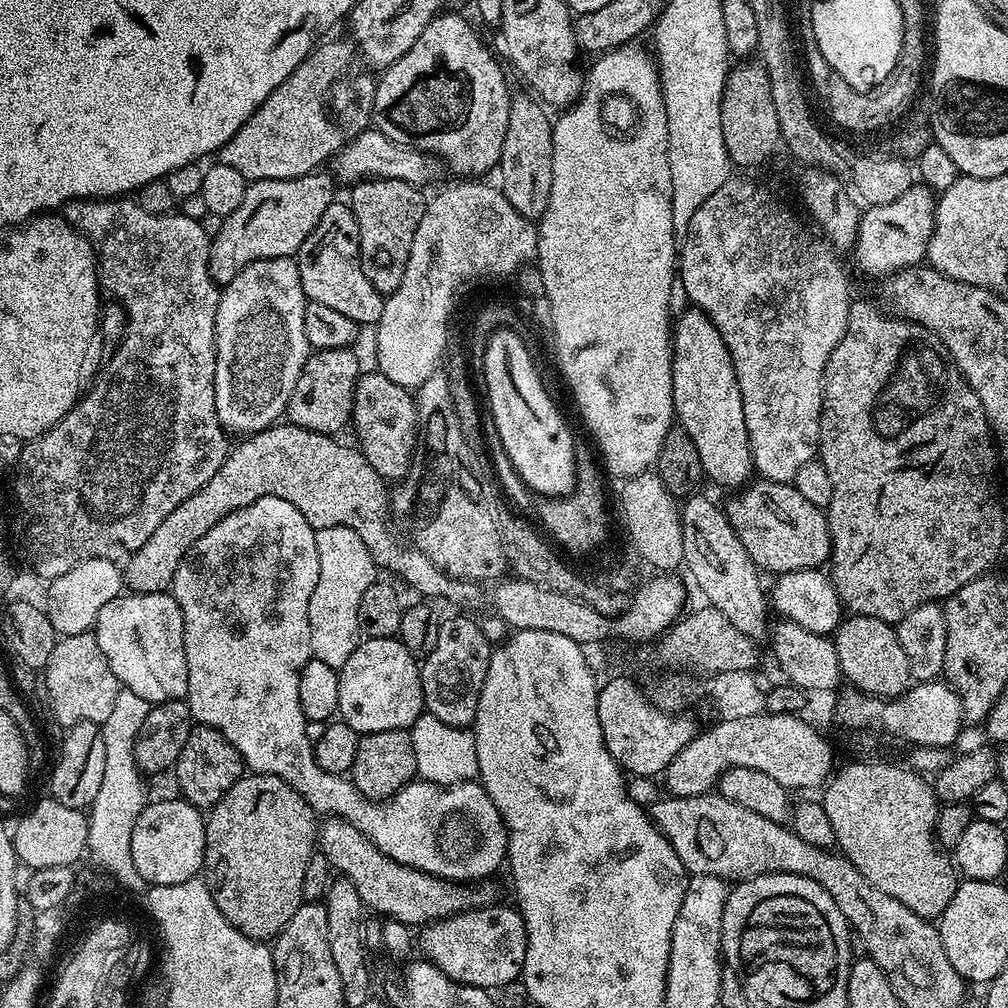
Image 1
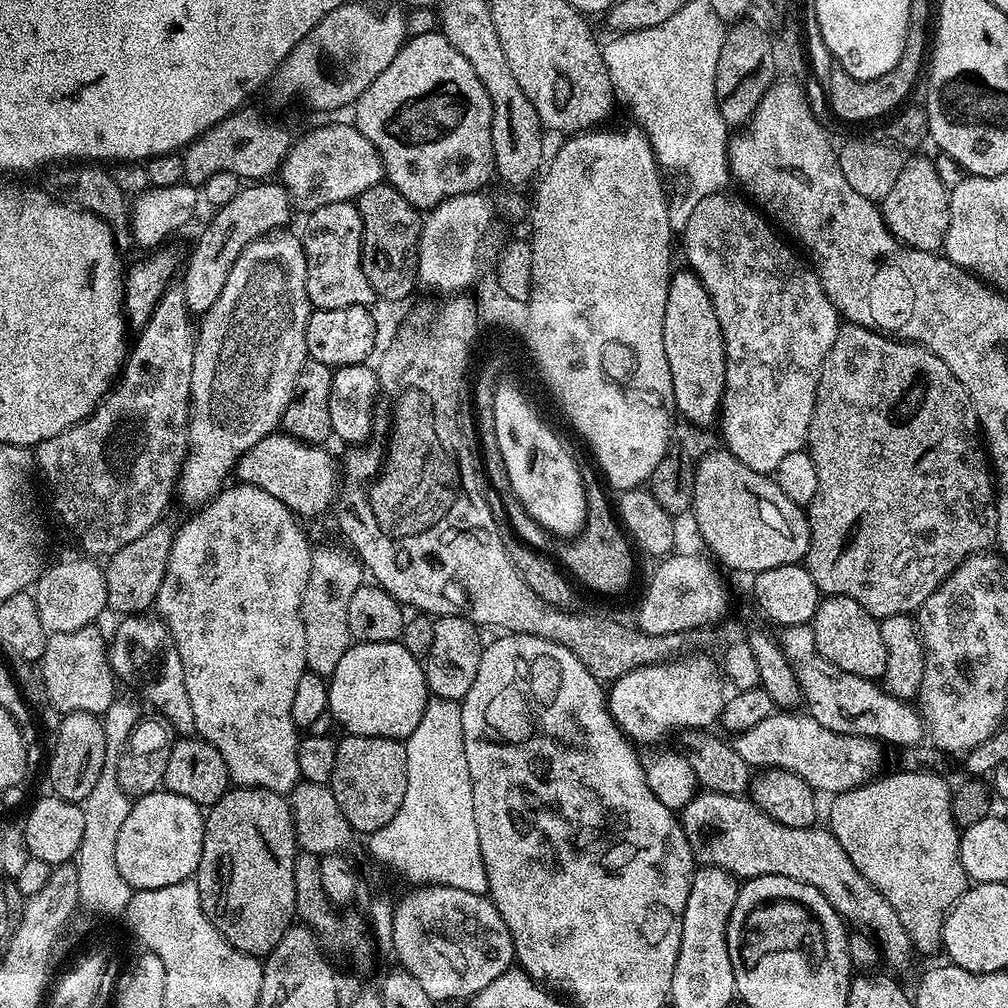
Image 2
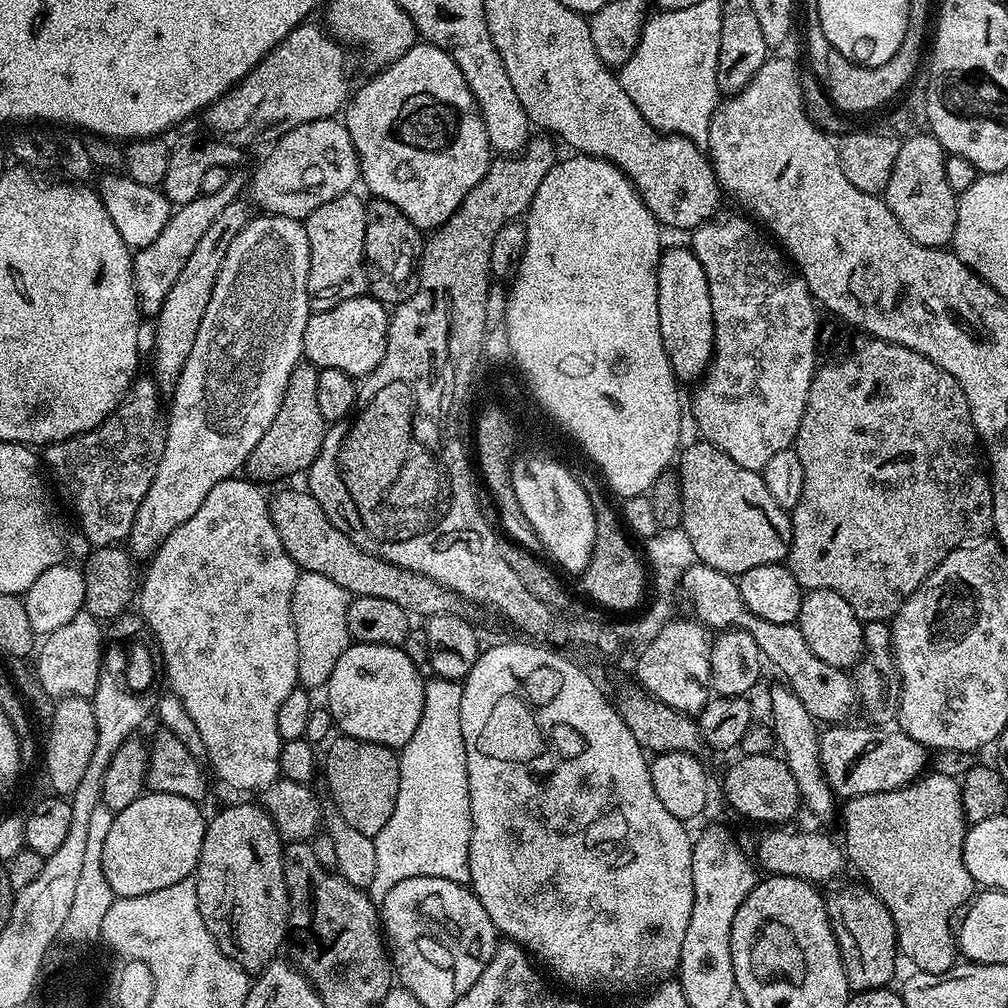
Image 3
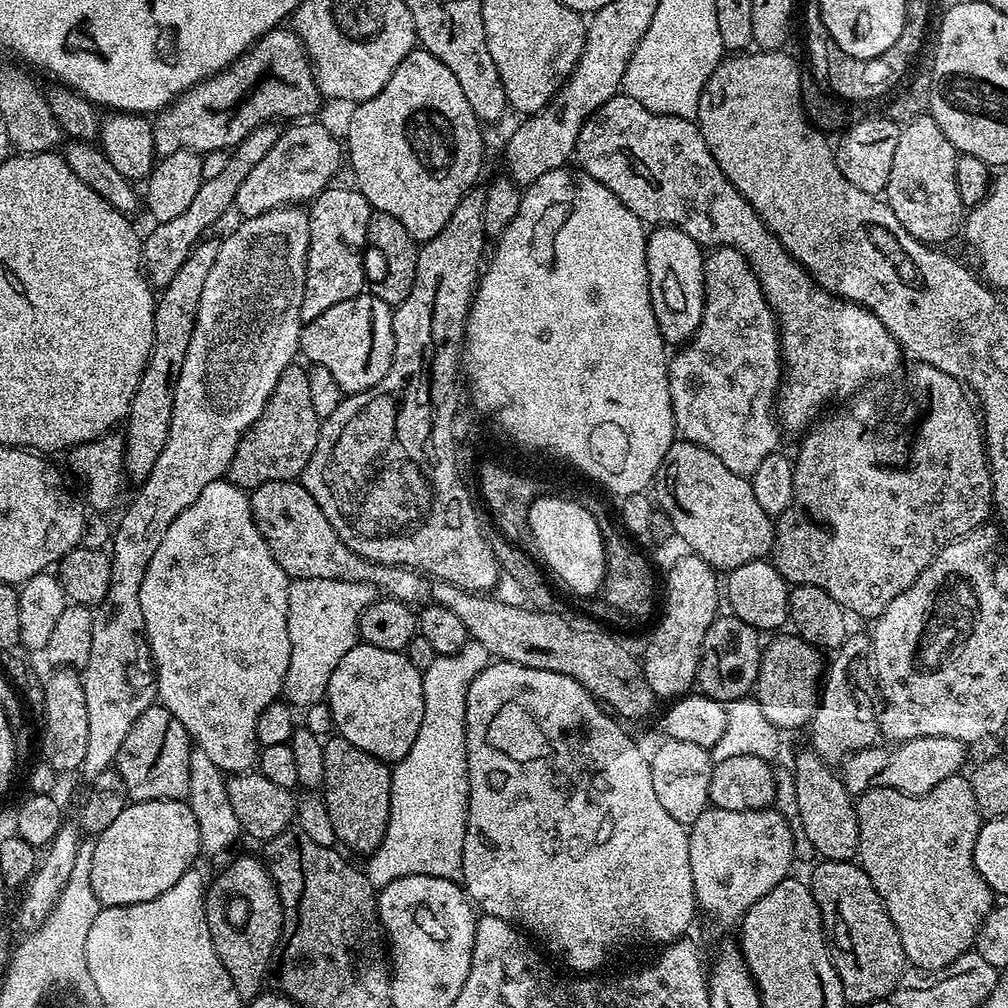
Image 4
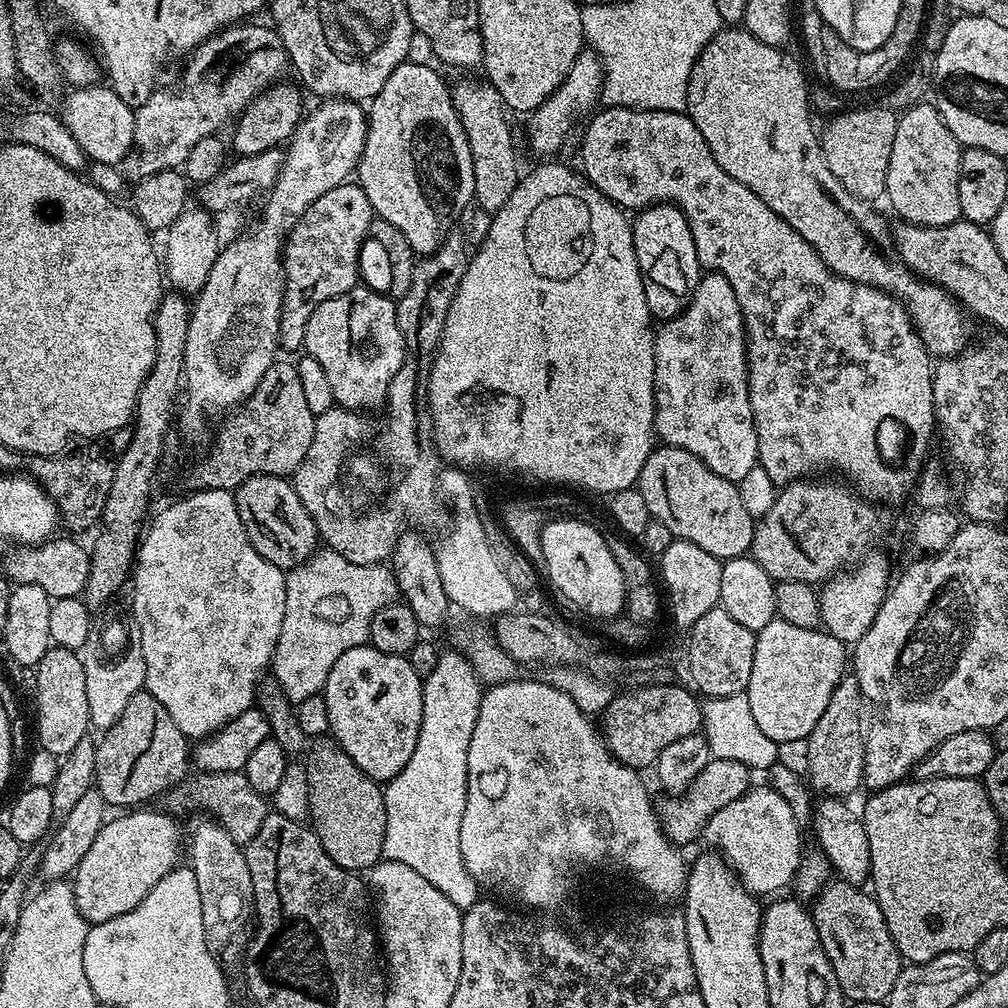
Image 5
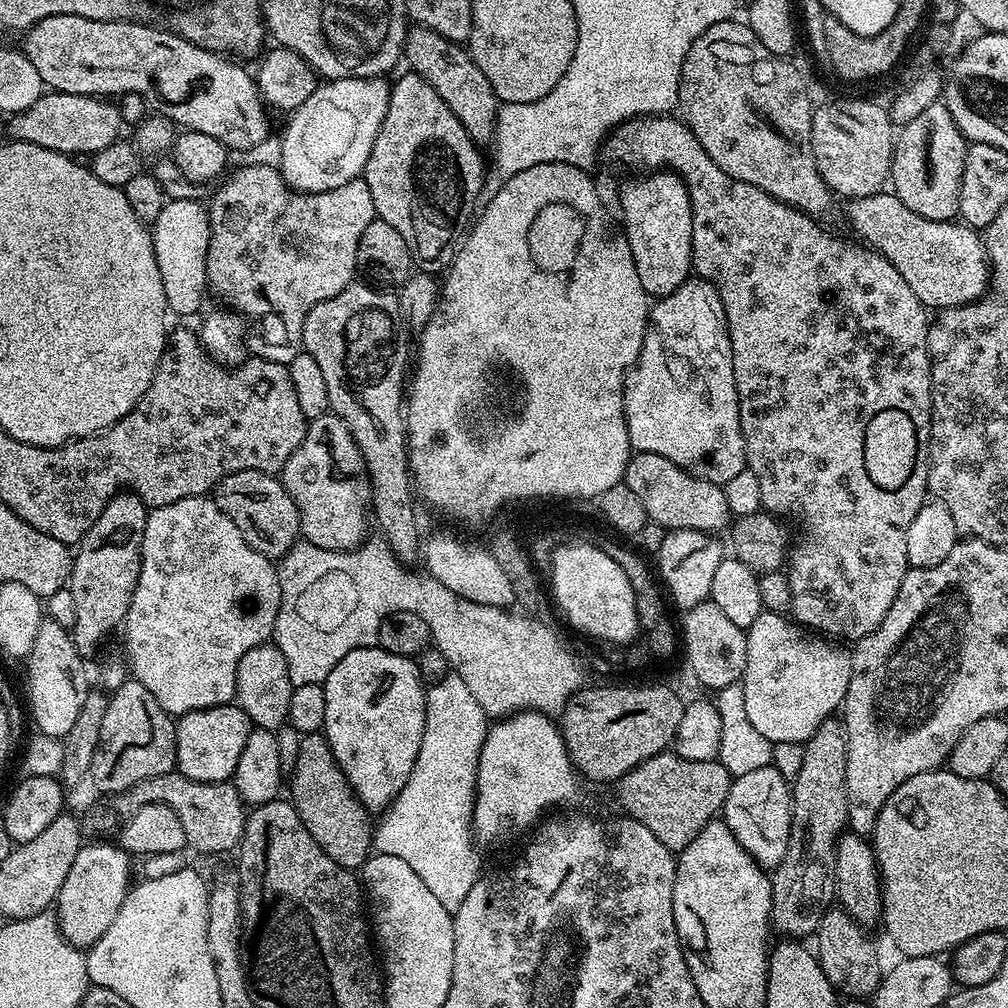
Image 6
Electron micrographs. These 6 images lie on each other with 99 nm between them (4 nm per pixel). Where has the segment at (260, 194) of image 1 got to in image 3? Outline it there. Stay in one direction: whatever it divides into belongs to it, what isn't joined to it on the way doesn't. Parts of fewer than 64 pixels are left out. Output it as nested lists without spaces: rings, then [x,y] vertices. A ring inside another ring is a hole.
[[[237,198],[207,227],[206,234],[199,239],[197,246],[190,253],[190,258],[186,258],[181,274],[175,279],[174,286],[170,288],[165,298],[165,304],[154,317],[156,349],[152,352],[150,376],[161,389],[175,389],[178,378],[182,374],[182,366],[186,366],[186,358],[194,347],[194,338],[198,338],[198,326],[202,322],[202,314],[206,314],[206,306],[210,306],[210,294],[214,290],[218,270],[222,270],[222,258],[226,258],[226,250],[230,250],[230,242],[234,242],[236,235],[249,222],[249,205],[245,204],[243,199]]]

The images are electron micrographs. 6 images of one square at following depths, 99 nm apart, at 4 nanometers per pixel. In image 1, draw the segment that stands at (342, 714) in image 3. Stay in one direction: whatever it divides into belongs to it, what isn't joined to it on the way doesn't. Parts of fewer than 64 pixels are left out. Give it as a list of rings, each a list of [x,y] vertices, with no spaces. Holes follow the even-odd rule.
[[[398,638],[361,639],[354,654],[346,658],[346,666],[338,671],[338,716],[356,732],[408,730],[418,717],[425,715],[420,664]]]

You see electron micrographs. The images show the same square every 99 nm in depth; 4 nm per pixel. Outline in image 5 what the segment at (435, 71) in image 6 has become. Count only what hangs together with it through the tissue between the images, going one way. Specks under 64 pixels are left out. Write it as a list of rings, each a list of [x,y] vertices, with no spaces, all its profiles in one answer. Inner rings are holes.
[[[474,80],[455,85],[452,101],[458,110],[463,129],[466,130],[471,160],[474,162],[475,203],[480,204],[488,214],[494,214],[505,205],[507,198],[510,198],[510,194],[517,188],[520,177],[504,100],[492,84],[484,80]]]

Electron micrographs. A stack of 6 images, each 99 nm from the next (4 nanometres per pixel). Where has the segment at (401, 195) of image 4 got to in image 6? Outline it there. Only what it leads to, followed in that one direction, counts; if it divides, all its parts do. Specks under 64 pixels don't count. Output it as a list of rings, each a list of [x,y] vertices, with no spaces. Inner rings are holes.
[[[407,75],[391,85],[386,118],[378,130],[378,138],[374,138],[374,150],[370,150],[362,178],[366,186],[370,186],[370,198],[374,198],[377,217],[390,222],[390,226],[406,238],[413,265],[421,273],[440,274],[451,264],[457,241],[477,211],[476,199],[484,185],[486,160],[480,157],[481,149],[446,102],[435,93],[434,87],[418,75]]]

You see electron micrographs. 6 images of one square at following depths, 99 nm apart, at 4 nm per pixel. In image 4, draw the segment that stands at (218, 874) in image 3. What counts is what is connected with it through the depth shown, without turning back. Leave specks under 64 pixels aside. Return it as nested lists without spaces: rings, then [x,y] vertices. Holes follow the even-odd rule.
[[[240,856],[234,859],[222,876],[223,886],[238,895],[248,907],[248,918],[244,925],[237,926],[227,920],[225,907],[221,904],[207,905],[207,926],[215,953],[230,974],[231,982],[238,992],[239,1000],[246,1005],[263,991],[264,978],[275,957],[283,937],[284,908],[276,884],[267,870],[267,865],[259,857]]]

